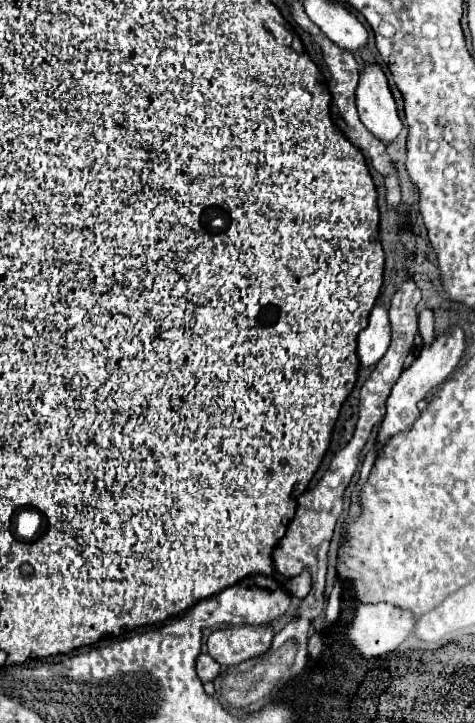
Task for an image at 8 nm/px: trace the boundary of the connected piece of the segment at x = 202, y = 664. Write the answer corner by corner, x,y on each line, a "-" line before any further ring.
200,654
198,662
196,662
196,672
198,672
198,678
206,684
206,682
212,682
220,674
220,664
216,664
216,660
212,660
212,656

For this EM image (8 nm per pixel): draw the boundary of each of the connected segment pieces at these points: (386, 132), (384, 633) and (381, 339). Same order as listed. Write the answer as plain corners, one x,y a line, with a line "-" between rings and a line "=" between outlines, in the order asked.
366,64
366,68
360,72
356,88
356,106
360,120
382,142
388,144
400,134
402,122
396,112
394,96
378,64
=
378,602
378,604
358,604
354,610
354,618
346,628
346,640
358,650
364,658
380,658
402,646
402,642
412,634
416,618
410,610
402,610
394,604
=
380,304
374,306
370,314
368,326
358,334
358,360
360,368
370,368
380,362
384,352
390,346
390,324
388,324
388,310

